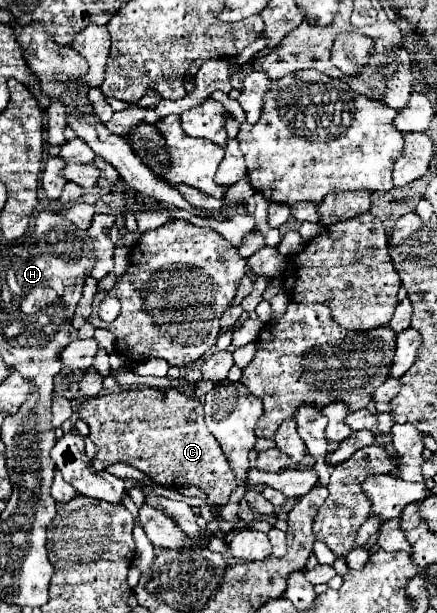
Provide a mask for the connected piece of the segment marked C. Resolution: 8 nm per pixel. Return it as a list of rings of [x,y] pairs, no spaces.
[[[158,387],[116,389],[98,395],[94,399],[86,399],[78,411],[78,417],[90,427],[90,439],[96,445],[92,465],[98,471],[104,471],[114,463],[128,463],[146,473],[152,481],[170,489],[178,489],[184,485],[198,485],[210,497],[210,503],[216,505],[226,505],[230,493],[238,487],[238,481],[230,471],[228,459],[224,457],[216,439],[206,429],[202,403],[198,399],[188,397],[186,393]]]

